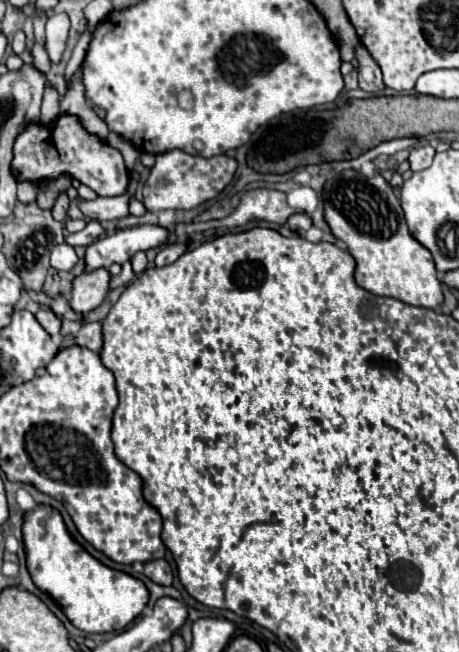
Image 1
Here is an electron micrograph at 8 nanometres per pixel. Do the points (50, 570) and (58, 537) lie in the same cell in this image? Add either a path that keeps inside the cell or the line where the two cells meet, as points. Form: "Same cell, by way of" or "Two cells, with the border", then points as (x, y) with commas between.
Same cell, by way of (56, 555)

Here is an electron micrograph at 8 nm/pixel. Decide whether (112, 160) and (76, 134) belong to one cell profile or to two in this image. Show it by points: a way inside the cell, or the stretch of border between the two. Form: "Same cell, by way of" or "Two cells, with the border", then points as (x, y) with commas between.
Same cell, by way of (96, 149)

